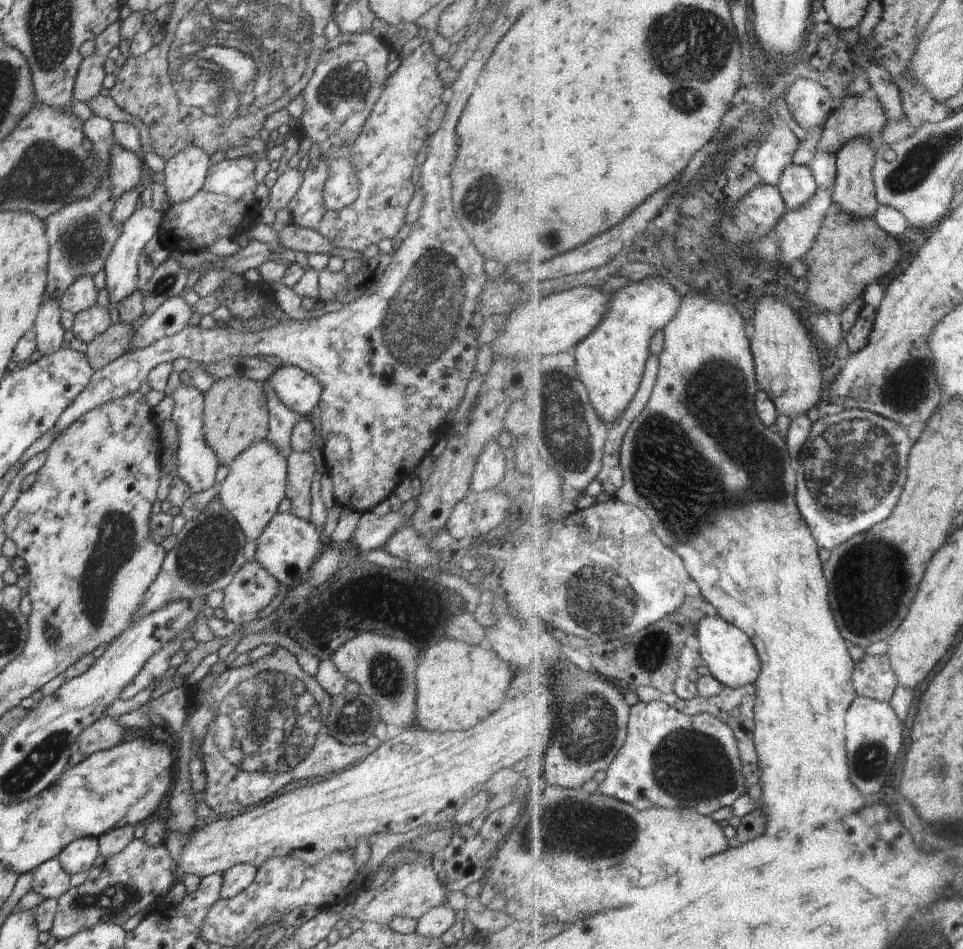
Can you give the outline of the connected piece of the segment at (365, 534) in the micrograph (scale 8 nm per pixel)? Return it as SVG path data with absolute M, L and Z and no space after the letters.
M367 511L361 514L360 521L354 530L354 538L350 540L360 552L381 550L396 531L401 527L412 527L411 525L411 518L402 513L391 512L378 517L373 512Z

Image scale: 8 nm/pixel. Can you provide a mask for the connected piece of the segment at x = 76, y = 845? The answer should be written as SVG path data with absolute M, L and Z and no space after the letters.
M85 837L68 844L57 857L65 872L73 875L88 872L99 856L99 838Z

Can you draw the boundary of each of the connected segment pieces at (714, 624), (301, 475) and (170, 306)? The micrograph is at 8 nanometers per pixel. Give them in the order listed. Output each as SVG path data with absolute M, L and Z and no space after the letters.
M721 615L707 616L699 625L697 637L700 640L700 654L708 666L710 673L726 687L743 688L751 683L756 684L763 672L763 662L760 659L755 642L746 632Z
M292 451L287 458L288 477L285 496L294 516L309 521L311 516L311 485L317 472L308 451Z
M181 296L166 300L137 328L130 351L148 347L160 338L181 332L189 326L192 315L193 308Z

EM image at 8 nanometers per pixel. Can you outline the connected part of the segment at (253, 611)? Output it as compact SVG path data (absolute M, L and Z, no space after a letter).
M256 561L247 562L224 590L221 608L229 622L245 625L255 620L282 590L282 585Z

